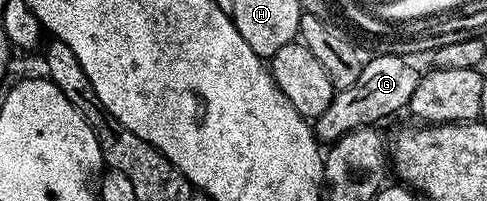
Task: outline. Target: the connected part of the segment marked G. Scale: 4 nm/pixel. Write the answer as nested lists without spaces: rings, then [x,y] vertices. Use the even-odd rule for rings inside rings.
[[[372,54],[364,62],[361,77],[349,85],[349,89],[335,92],[333,101],[319,119],[314,120],[313,130],[320,144],[336,143],[345,133],[356,131],[362,127],[375,127],[382,119],[395,115],[406,108],[411,102],[413,91],[417,89],[420,68],[414,67],[414,62],[408,61],[402,55]]]

